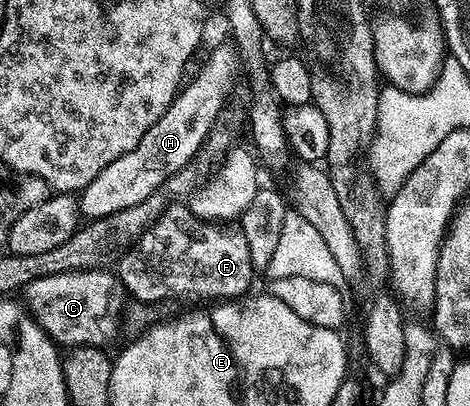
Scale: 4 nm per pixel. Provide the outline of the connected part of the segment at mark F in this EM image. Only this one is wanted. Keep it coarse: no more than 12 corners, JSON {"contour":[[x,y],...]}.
{"contour":[[166,206],[115,271],[143,303],[233,301],[255,278],[240,226]]}

